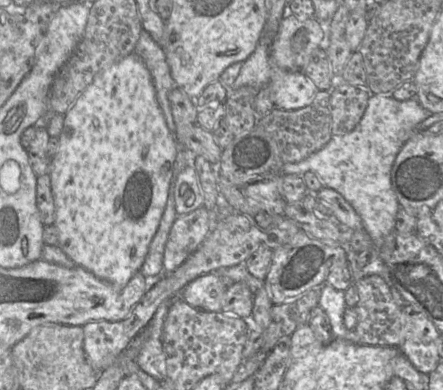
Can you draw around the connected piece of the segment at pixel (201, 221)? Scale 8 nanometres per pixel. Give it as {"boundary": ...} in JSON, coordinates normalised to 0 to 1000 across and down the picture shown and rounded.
{"boundary":[[[454,528],[447,536],[420,549],[400,554],[391,572],[379,615],[372,628],[368,662],[368,700],[384,703],[404,687],[465,613],[476,592],[476,544]]]}

